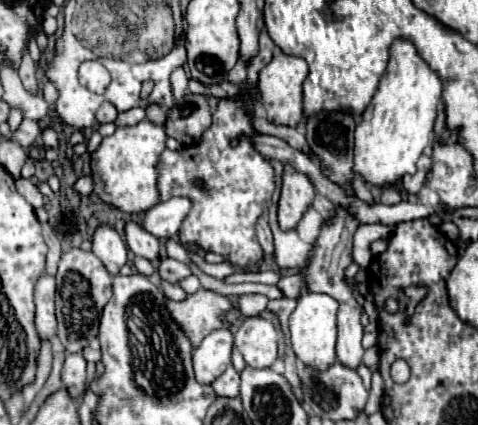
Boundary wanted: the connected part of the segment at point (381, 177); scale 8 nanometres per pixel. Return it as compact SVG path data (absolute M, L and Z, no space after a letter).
M398 38L390 46L390 62L386 72L380 78L378 90L362 114L360 124L356 126L356 148L354 148L354 172L358 172L370 184L392 184L404 174L414 174L416 160L428 144L432 144L432 128L436 120L438 104L442 102L444 78L434 72L428 62L418 54L416 46L410 40Z

